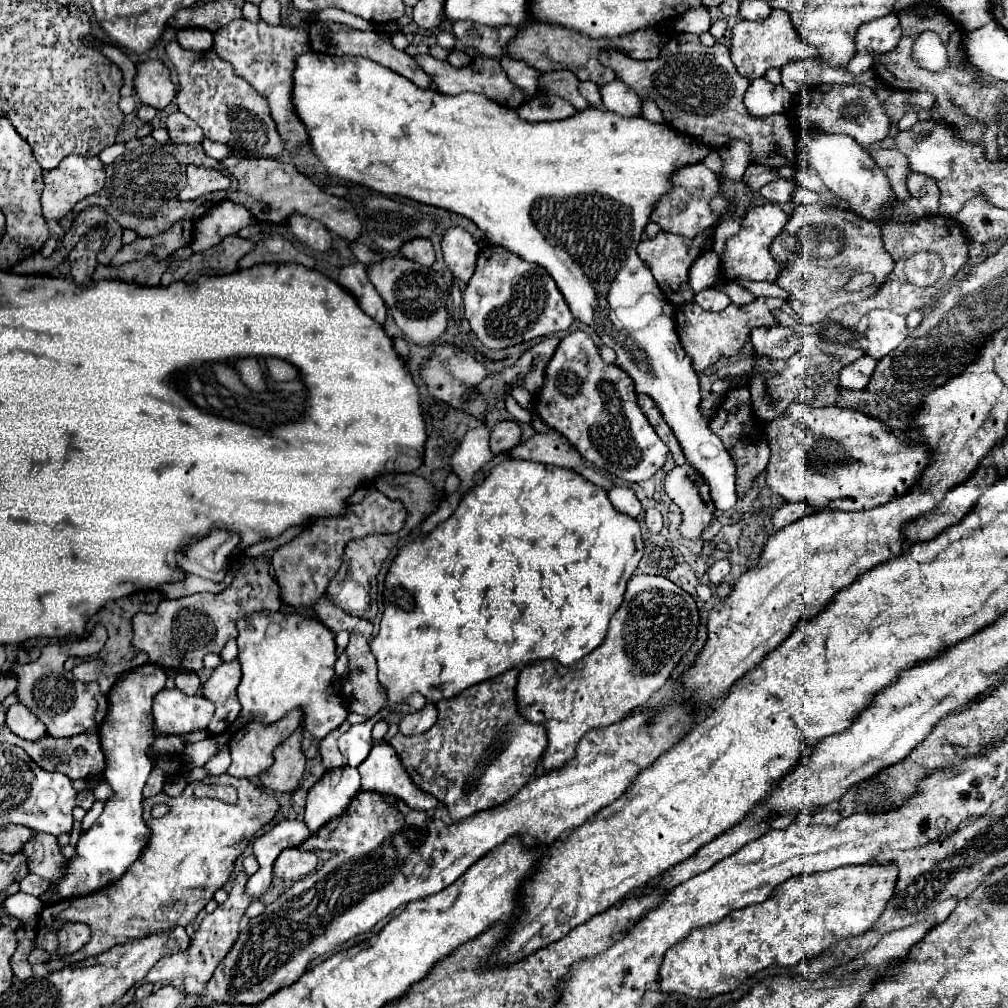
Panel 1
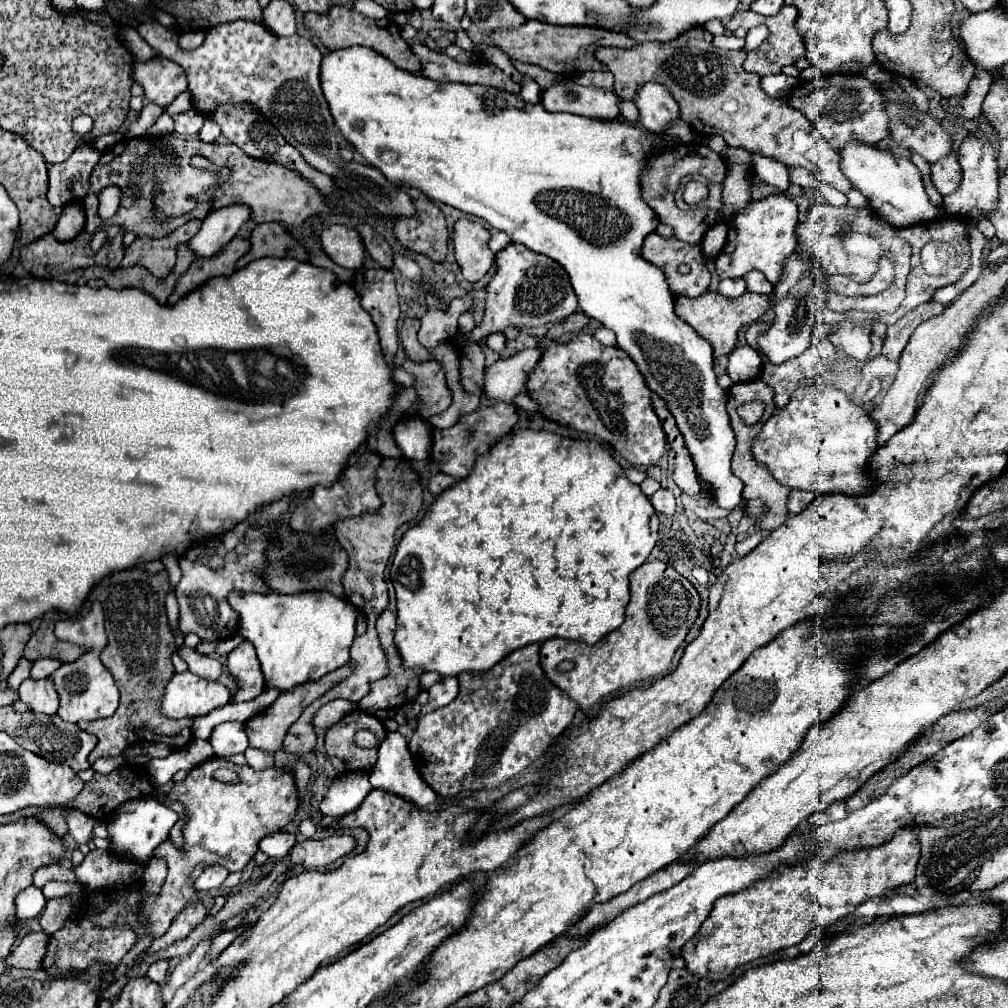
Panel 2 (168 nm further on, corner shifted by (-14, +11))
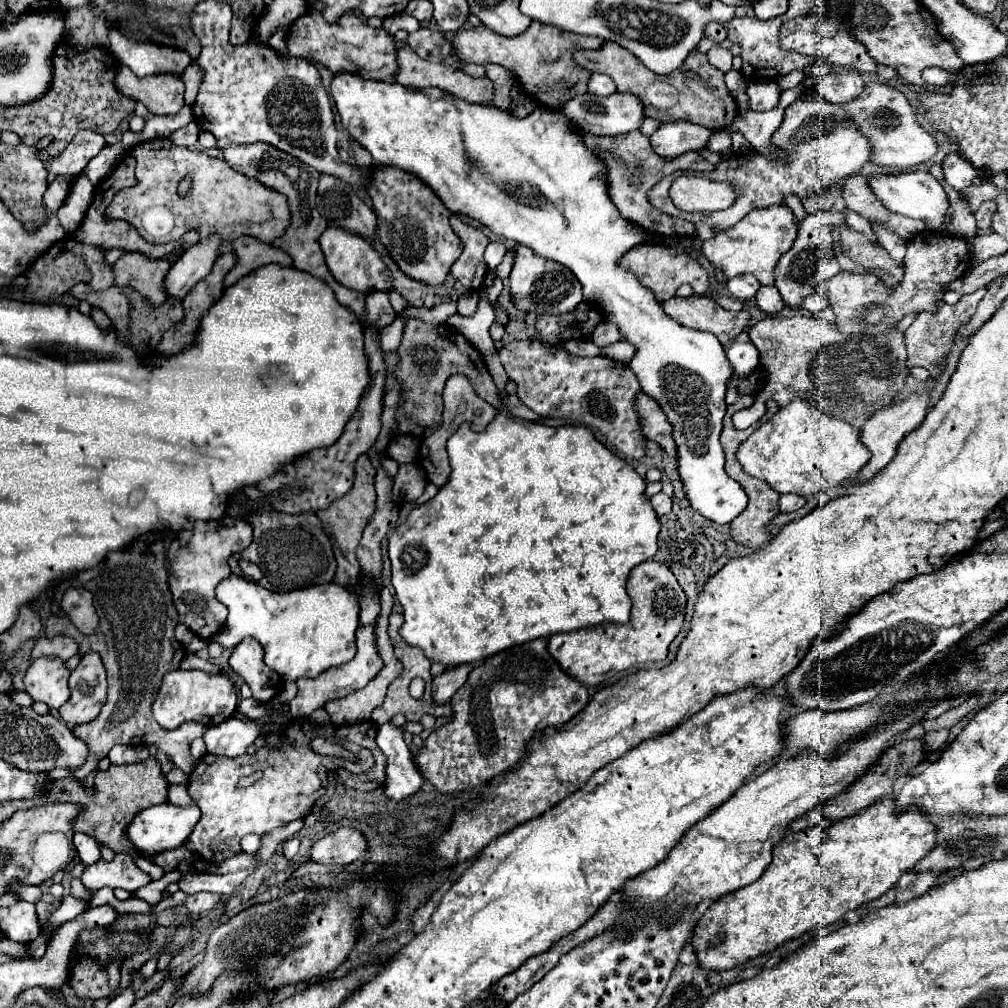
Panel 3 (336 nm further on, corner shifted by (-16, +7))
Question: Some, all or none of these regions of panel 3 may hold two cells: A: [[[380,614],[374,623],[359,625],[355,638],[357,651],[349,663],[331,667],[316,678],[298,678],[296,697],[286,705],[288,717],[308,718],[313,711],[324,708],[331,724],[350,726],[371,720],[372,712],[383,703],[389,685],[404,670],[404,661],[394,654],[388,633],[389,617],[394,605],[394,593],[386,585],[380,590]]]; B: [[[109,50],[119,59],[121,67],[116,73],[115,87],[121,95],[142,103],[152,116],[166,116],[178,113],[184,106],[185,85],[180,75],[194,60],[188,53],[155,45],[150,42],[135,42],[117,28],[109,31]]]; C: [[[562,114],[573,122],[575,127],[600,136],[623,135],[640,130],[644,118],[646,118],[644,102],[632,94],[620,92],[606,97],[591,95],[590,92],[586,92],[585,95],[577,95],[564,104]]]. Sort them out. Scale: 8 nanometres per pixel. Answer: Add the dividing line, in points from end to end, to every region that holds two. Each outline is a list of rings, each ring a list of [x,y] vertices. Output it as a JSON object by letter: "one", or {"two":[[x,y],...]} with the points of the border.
{"A":{"two":[[375,621],[374,635],[382,667],[362,688],[334,698],[324,707]]},"B":{"two":[[121,64],[125,64],[139,75],[166,72],[179,76]]},"C":"one"}

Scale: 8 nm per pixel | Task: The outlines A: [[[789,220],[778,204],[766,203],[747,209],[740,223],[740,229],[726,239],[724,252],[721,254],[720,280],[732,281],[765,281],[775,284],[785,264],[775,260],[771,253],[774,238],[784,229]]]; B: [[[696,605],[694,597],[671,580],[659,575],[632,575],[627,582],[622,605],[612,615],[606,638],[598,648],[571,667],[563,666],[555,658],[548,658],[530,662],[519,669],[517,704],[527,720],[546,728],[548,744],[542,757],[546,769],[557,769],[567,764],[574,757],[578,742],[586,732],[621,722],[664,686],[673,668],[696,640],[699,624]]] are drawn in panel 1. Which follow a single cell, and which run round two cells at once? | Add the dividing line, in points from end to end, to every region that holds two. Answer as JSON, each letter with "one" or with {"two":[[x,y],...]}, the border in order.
{"A":"one","B":"one"}

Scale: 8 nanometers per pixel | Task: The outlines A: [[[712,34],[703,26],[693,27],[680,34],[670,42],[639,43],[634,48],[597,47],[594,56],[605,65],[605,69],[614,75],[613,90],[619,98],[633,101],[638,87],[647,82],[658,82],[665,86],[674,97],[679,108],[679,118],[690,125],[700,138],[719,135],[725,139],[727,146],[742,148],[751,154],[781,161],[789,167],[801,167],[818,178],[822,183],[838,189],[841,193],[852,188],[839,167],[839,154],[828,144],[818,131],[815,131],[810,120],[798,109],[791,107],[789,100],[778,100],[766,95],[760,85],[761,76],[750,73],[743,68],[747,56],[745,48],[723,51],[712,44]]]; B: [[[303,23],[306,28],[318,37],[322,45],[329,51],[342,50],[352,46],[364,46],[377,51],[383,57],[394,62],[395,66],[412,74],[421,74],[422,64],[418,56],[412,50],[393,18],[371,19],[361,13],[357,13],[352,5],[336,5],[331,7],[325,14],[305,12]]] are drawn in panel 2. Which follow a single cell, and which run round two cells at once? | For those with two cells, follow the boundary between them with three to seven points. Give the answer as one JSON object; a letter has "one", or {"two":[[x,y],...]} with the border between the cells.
{"A":"one","B":"one"}

